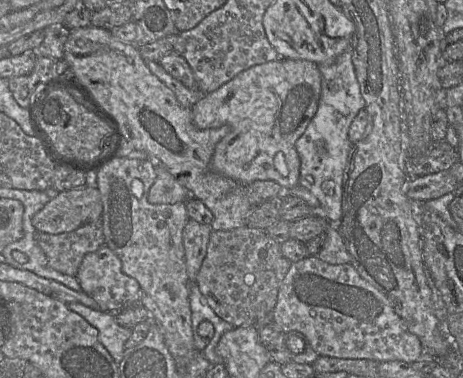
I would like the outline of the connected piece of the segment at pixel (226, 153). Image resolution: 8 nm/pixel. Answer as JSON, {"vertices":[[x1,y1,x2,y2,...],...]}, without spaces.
{"vertices":[[278,59,252,66,217,90,203,94,193,105,192,120,198,129,230,127,229,133,215,146,211,159,211,168,228,178,242,184,256,180,272,180,284,190,290,190,299,184,300,158,295,148,298,138,317,112,322,87,322,76,318,64,308,60]]}

